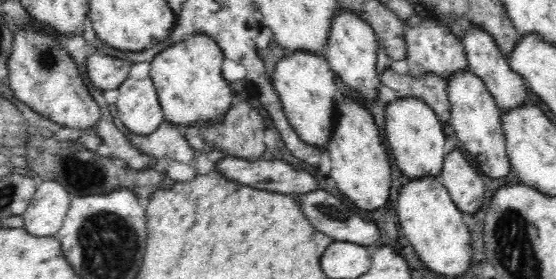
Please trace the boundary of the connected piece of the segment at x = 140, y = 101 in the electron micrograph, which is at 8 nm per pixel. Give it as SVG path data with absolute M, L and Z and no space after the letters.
M150 76L144 79L127 78L117 91L117 113L129 131L149 135L164 122L163 108Z

